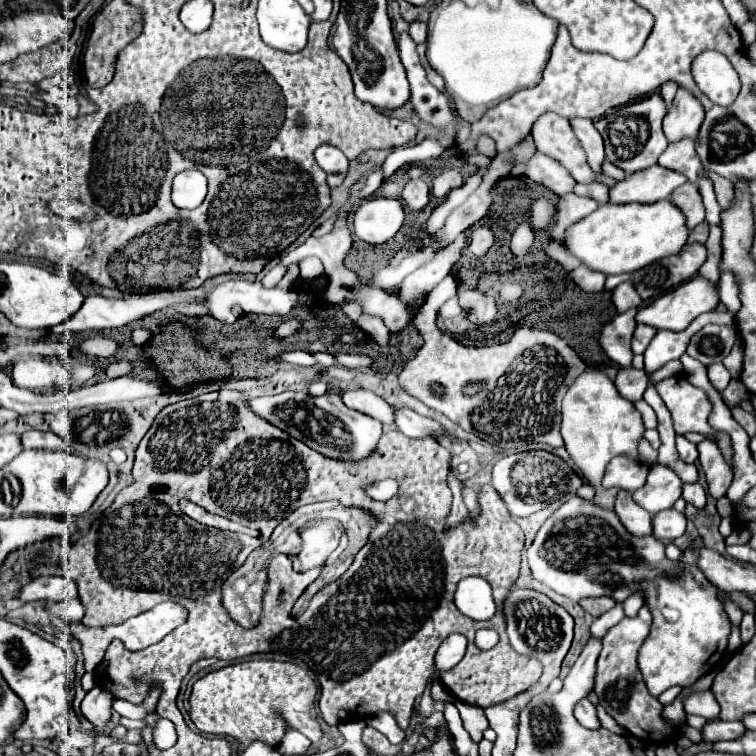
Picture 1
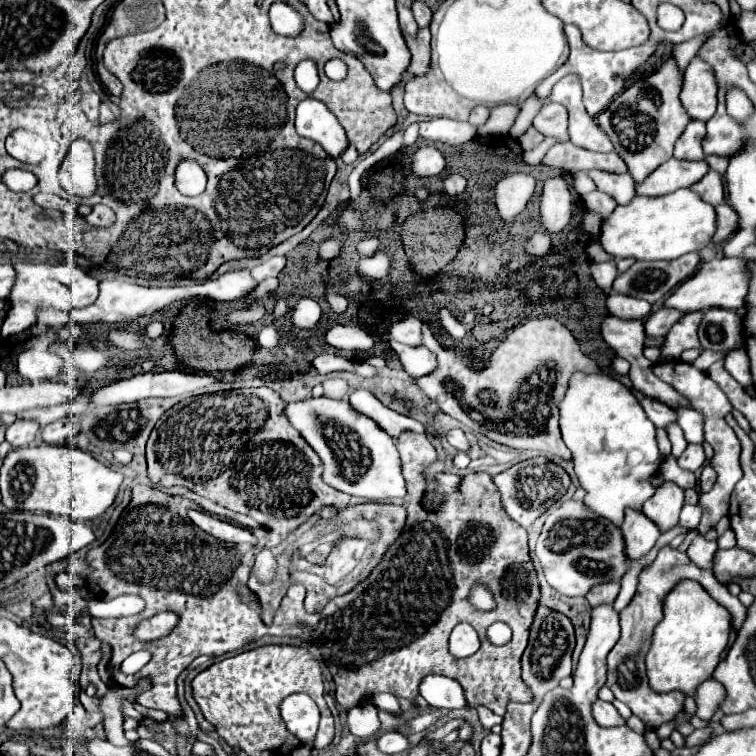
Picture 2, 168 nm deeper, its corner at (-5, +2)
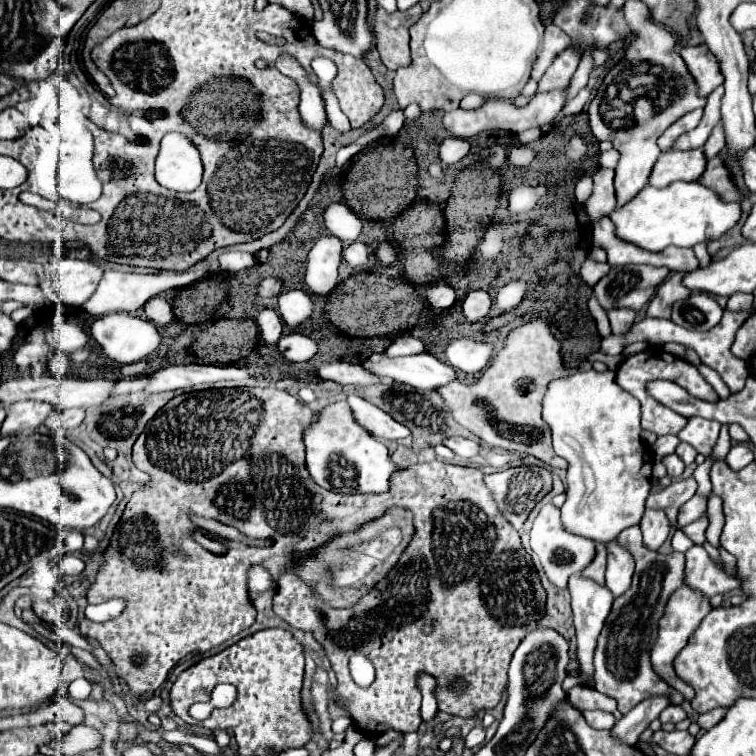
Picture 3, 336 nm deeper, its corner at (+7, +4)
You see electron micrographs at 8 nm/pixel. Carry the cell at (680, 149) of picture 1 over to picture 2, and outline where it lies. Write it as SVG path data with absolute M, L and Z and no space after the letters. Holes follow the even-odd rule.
M690 121L684 129L684 133L678 137L674 147L674 157L682 161L702 161L702 139L706 135L704 121Z

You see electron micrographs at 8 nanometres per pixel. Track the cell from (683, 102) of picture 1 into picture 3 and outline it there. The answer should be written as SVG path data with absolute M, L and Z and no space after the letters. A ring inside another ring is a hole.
M706 43L684 47L680 55L684 57L692 77L696 77L696 83L700 83L702 97L708 97L718 85L724 83L724 75L720 73L720 63L716 55L706 47Z

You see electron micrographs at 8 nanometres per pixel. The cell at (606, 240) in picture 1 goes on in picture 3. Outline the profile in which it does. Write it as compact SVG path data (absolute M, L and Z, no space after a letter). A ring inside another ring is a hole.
M674 181L664 189L648 185L628 205L614 209L610 219L616 225L616 233L620 239L626 239L648 251L662 251L668 245L690 249L698 243L720 239L738 223L740 215L740 203L722 201L710 187L698 181Z

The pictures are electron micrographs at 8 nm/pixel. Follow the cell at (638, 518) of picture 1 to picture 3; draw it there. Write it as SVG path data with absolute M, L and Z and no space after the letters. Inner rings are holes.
M608 541L608 569L606 569L606 587L614 597L620 597L628 591L634 573L632 555L620 547L616 541Z

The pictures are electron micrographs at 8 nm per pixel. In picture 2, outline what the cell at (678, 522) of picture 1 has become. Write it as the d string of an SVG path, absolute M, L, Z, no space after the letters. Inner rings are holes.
M684 505L684 507L682 507L682 513L680 513L678 527L696 529L698 523L700 523L700 507L698 507L698 505Z

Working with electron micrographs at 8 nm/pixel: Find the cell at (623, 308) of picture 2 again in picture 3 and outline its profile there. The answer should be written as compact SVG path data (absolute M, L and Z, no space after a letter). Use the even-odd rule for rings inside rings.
M614 309L614 311L608 311L608 317L610 317L612 333L622 335L632 327L636 313L632 313L630 309Z

